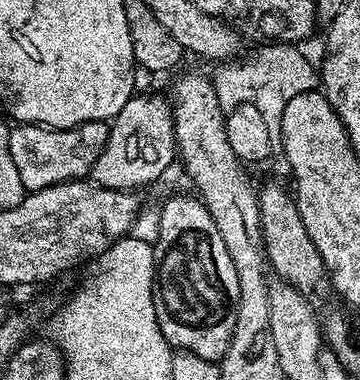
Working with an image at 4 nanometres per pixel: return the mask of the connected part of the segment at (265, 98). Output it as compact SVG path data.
M272 42L260 46L253 57L245 61L231 61L223 66L212 83L216 88L222 112L229 112L243 103L251 103L262 113L266 128L270 134L271 147L275 153L282 147L282 117L283 110L295 99L295 95L314 92L319 85L319 73L315 65L298 50L296 44Z

